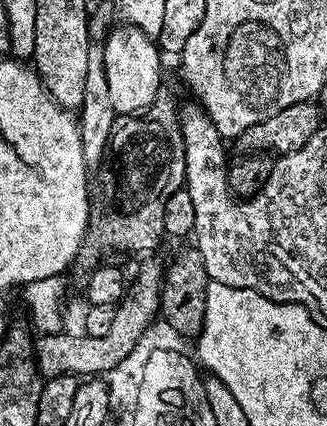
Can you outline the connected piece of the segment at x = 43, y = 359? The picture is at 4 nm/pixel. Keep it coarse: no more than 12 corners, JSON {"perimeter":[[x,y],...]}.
{"perimeter":[[150,260],[106,336],[39,335],[38,375],[98,378],[160,316],[164,268]]}

